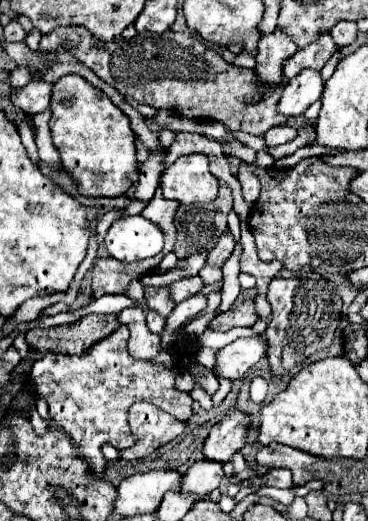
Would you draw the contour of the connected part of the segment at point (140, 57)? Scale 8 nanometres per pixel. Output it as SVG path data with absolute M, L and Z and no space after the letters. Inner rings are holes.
M64 26L44 34L40 50L52 50L52 46L60 46L64 38L72 38L72 42L76 42L76 50L70 52L80 62L84 62L98 78L116 88L122 96L130 96L138 104L146 104L156 110L162 108L186 118L212 118L230 130L242 130L254 136L262 136L268 128L282 126L292 118L278 112L286 78L280 84L266 86L258 80L254 70L224 62L216 50L202 44L188 32L142 32L132 40L120 38L100 42L84 26ZM262 92L264 96L258 100L246 102L246 94Z

